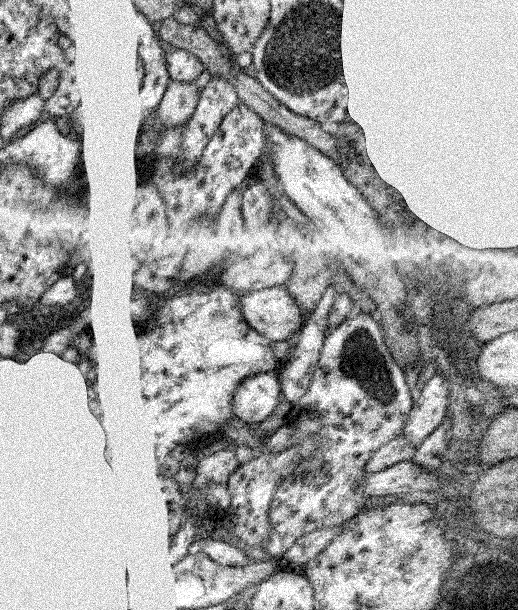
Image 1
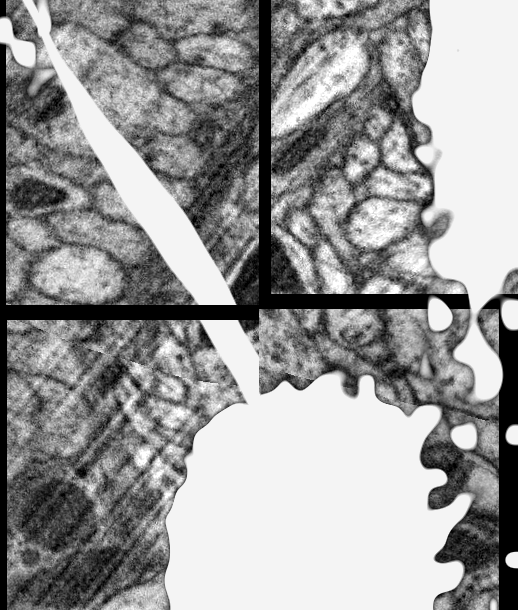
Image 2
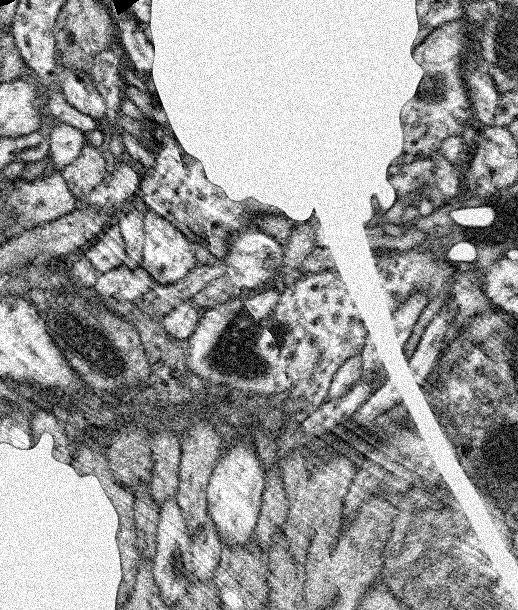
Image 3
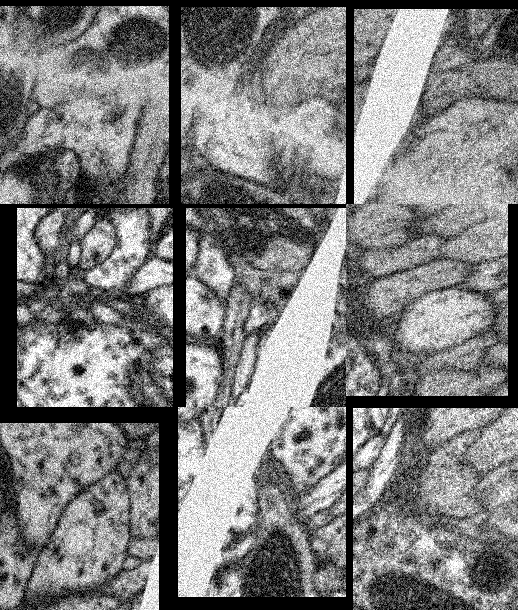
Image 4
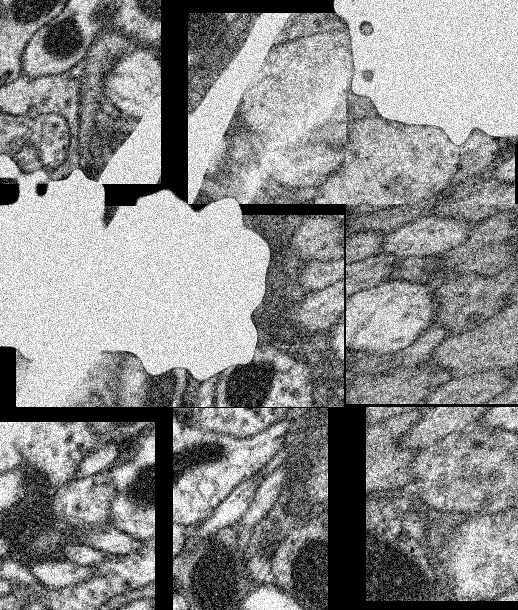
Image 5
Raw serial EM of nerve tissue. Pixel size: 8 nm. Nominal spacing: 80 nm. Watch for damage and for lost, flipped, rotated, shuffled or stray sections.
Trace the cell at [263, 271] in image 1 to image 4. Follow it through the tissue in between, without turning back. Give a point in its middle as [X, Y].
[157, 273]

